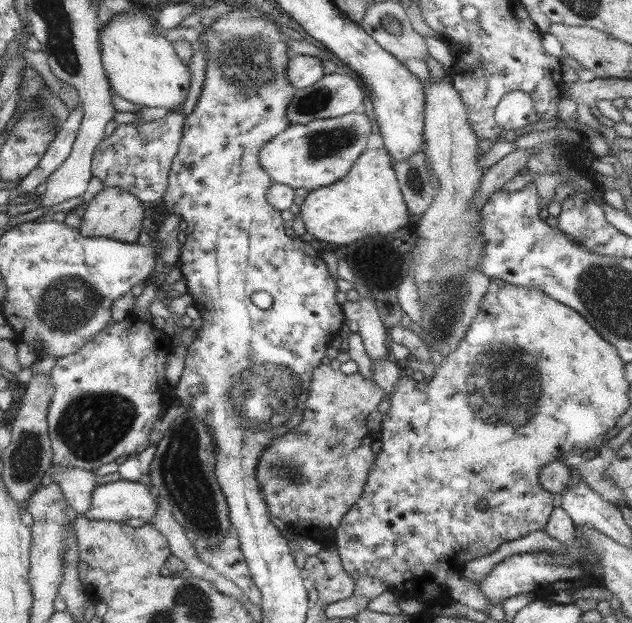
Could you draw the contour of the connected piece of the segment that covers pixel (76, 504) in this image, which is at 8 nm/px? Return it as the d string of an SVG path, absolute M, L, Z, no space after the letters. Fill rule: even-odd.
M55 464L52 474L53 482L57 482L68 505L78 513L85 515L85 511L91 507L93 491L97 486L97 475L94 471L82 468L67 468Z

